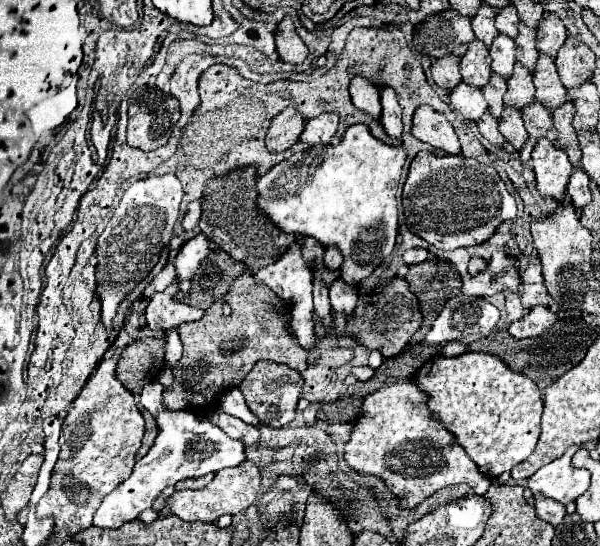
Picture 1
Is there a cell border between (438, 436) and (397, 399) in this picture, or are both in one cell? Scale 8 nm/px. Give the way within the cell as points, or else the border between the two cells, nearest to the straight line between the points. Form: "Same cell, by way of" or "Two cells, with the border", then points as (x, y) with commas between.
Same cell, by way of (413, 423)

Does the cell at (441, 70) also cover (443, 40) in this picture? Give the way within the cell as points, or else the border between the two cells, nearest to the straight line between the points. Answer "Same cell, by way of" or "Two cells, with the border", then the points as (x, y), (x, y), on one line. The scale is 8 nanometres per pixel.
Two cells, with the border (432, 59), (439, 59), (440, 57), (443, 57), (447, 54), (452, 54), (461, 58)

